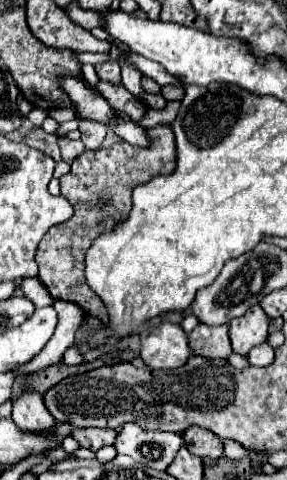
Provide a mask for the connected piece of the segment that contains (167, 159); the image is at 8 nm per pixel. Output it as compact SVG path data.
M169 124L149 128L149 138L153 142L145 148L129 146L129 142L117 142L109 148L87 150L75 158L71 170L61 176L61 196L71 202L75 214L65 224L53 226L37 248L39 280L49 290L55 300L67 300L83 308L83 312L101 322L107 320L103 302L87 286L83 268L85 252L91 242L101 234L111 230L117 222L127 218L131 210L131 190L153 176L171 174L175 170L175 134Z

